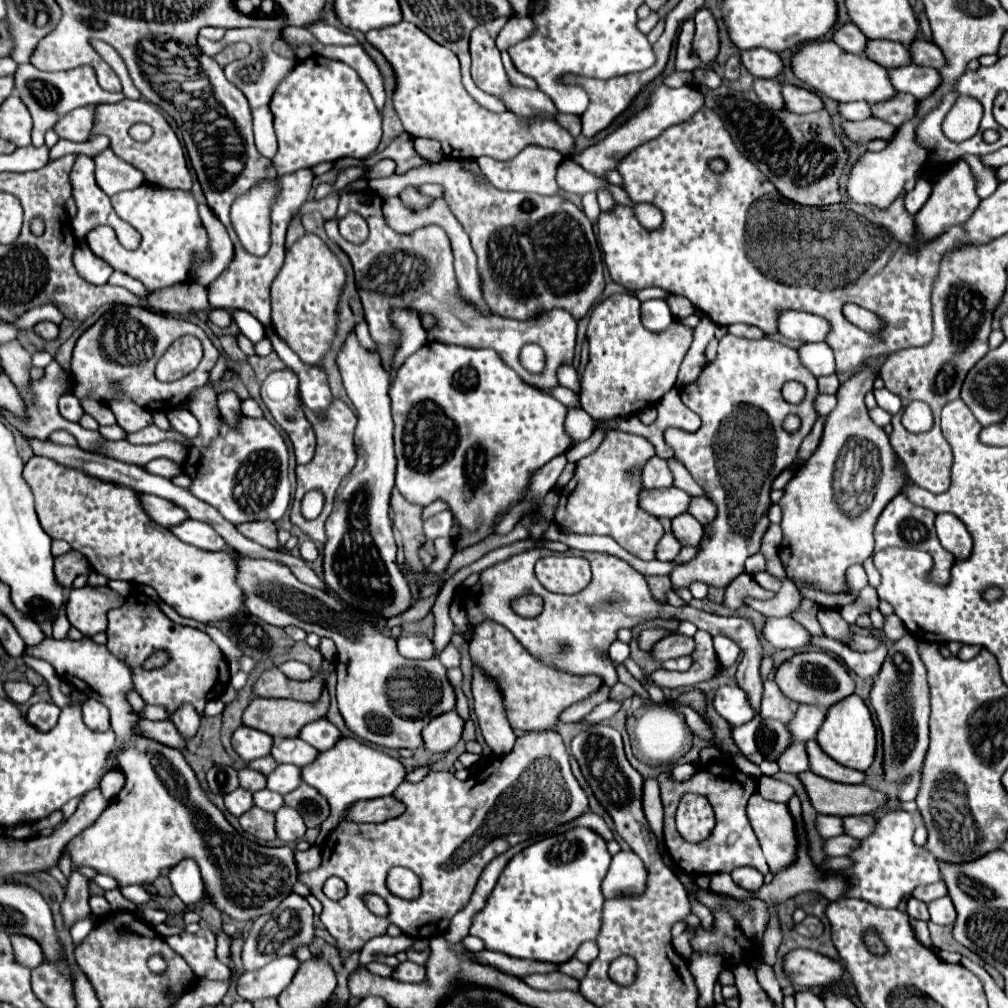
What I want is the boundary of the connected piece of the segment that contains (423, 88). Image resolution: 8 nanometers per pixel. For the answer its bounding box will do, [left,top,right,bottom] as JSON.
[368,21,574,161]

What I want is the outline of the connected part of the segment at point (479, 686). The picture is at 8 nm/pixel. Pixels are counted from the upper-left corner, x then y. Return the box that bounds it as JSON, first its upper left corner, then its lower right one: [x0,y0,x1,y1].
[472,669,516,755]

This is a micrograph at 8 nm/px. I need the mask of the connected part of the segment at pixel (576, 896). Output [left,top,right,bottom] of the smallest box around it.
[470,827,610,965]

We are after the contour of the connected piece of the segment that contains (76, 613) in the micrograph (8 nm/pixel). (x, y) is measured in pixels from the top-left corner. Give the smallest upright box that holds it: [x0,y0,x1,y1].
[66,587,124,637]

